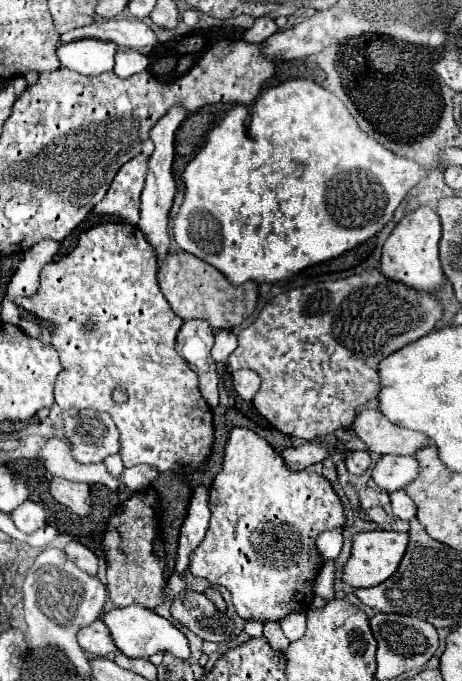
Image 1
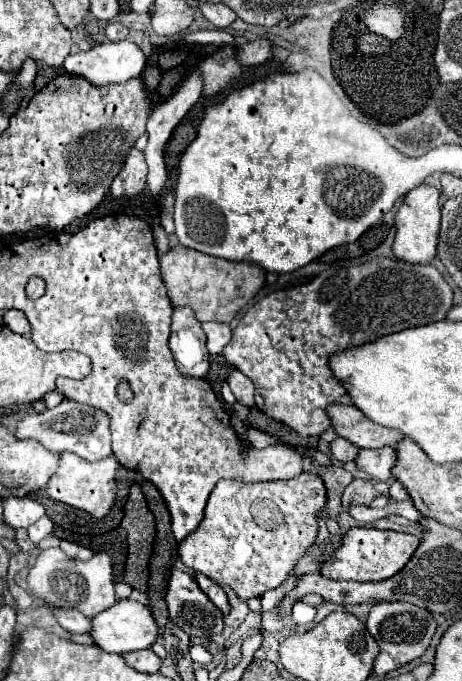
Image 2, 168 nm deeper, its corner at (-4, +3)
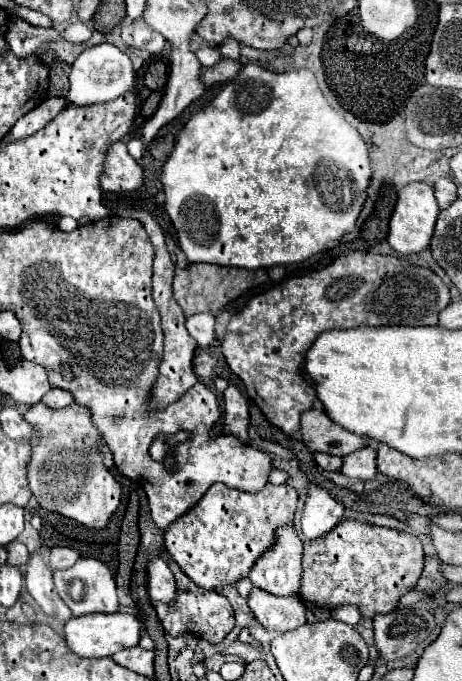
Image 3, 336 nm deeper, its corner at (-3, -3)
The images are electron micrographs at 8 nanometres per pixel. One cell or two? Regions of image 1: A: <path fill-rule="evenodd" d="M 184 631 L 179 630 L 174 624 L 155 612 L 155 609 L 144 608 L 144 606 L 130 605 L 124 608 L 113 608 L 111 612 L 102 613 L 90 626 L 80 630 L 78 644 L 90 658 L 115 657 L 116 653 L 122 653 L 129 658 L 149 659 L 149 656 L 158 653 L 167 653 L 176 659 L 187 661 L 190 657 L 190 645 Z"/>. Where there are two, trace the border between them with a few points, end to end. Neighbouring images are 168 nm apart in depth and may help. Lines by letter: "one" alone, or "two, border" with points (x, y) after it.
A: two, border (101, 617), (100, 619), (109, 630), (111, 640), (119, 652)

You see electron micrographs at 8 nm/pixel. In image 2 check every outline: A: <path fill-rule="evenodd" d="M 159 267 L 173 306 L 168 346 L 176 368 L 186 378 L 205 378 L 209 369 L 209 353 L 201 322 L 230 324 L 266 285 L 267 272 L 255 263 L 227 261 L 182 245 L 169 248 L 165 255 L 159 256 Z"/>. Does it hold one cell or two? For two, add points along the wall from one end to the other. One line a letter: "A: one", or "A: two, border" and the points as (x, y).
A: two, border (173, 306), (187, 305), (200, 322)

